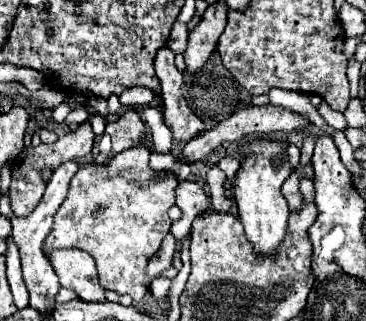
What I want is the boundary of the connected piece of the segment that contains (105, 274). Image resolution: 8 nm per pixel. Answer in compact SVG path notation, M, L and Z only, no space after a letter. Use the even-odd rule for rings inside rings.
M143 138L139 144L119 152L109 164L97 164L97 162L83 164L77 170L77 174L71 178L69 194L61 204L61 208L57 210L53 228L45 238L47 252L55 248L85 250L95 260L99 272L99 284L117 294L129 294L135 304L149 290L149 276L145 268L147 262L153 258L153 254L159 250L163 238L169 234L171 218L167 216L167 212L175 204L175 188L179 184L179 180L175 180L175 174L171 172L151 170L149 154L151 154L151 146L147 144L147 138Z

